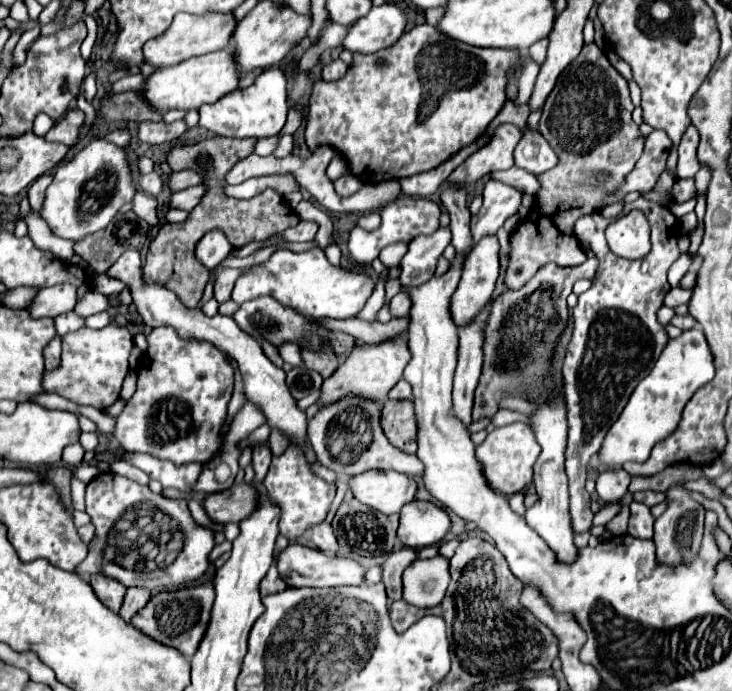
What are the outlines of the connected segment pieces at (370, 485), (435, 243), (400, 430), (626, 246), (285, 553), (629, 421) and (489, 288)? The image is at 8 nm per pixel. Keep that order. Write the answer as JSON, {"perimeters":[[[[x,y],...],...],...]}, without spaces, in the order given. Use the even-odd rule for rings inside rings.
{"perimeters":[[[[368,469],[368,471],[360,473],[360,475],[350,477],[348,485],[350,485],[352,495],[354,495],[360,503],[364,503],[364,505],[368,505],[368,507],[372,507],[372,509],[378,509],[380,513],[386,513],[386,515],[390,515],[390,513],[400,513],[400,509],[402,509],[408,501],[414,501],[414,495],[416,495],[416,483],[414,483],[414,479],[408,477],[408,475],[396,473],[396,471]]],[[[438,227],[430,235],[418,235],[410,241],[408,253],[400,263],[402,285],[422,285],[434,275],[438,257],[450,243],[450,227]]],[[[384,401],[380,411],[380,425],[394,447],[406,453],[416,453],[418,425],[410,401]]],[[[628,213],[612,221],[606,229],[608,247],[624,259],[642,259],[650,253],[650,229],[642,213]]],[[[290,543],[286,549],[278,553],[276,561],[280,577],[290,587],[340,587],[340,585],[362,585],[364,569],[352,561],[338,555],[326,555],[320,549],[312,549],[300,543]]],[[[694,327],[684,331],[680,337],[670,339],[652,371],[638,383],[628,405],[614,421],[614,425],[608,429],[604,443],[598,451],[600,463],[610,469],[616,469],[622,467],[626,461],[636,463],[646,461],[652,447],[662,439],[666,439],[676,429],[680,413],[686,401],[692,397],[692,393],[702,385],[706,385],[708,381],[712,381],[714,377],[712,361],[714,357],[702,329]]],[[[484,235],[472,247],[472,251],[466,255],[458,289],[452,295],[452,317],[454,317],[456,325],[466,325],[470,319],[476,317],[476,313],[482,309],[482,305],[492,299],[494,285],[496,285],[496,279],[498,279],[498,273],[500,273],[498,271],[498,267],[500,267],[500,255],[498,253],[500,253],[498,237],[496,235]]]]}

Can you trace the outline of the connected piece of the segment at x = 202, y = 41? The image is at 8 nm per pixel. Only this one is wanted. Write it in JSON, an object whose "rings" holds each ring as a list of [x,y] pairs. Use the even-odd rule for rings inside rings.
{"rings":[[[178,13],[172,21],[172,25],[156,39],[150,39],[144,45],[144,59],[152,67],[170,67],[180,61],[186,61],[190,57],[198,57],[204,53],[220,51],[230,45],[232,39],[232,29],[236,27],[236,21],[232,13],[220,15],[220,13],[208,13],[208,17],[200,15],[188,15],[188,13]]]}

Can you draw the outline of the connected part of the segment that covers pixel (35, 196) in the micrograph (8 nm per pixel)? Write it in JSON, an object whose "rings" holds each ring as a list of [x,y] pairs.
{"rings":[[[44,173],[42,177],[38,177],[32,187],[28,189],[28,201],[30,201],[30,207],[34,211],[40,211],[42,209],[42,203],[44,203],[44,197],[46,197],[46,187],[52,183],[52,173]]]}

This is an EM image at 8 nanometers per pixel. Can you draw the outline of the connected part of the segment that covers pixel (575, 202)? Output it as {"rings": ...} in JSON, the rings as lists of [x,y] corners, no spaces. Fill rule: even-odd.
{"rings":[[[586,43],[580,55],[560,73],[544,103],[540,133],[560,157],[560,165],[550,173],[540,175],[542,189],[534,207],[536,225],[524,221],[510,235],[512,253],[506,271],[508,289],[520,289],[526,285],[546,263],[556,263],[558,267],[576,267],[586,261],[586,253],[572,233],[572,225],[578,217],[600,211],[600,201],[604,199],[606,191],[618,189],[640,159],[644,137],[638,125],[632,121],[632,111],[634,105],[630,101],[626,79],[610,65],[608,57],[596,47],[596,43]],[[590,173],[610,173],[610,179],[604,183],[606,187],[584,185]]]}

